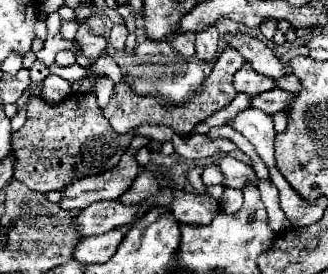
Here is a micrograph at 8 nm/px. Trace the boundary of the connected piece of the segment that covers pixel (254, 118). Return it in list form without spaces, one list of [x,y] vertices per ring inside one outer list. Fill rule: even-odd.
[[[249,107],[249,109],[241,111],[237,115],[237,119],[231,121],[229,125],[235,127],[241,135],[245,135],[253,143],[257,155],[261,157],[261,161],[267,167],[275,167],[273,143],[275,143],[277,133],[273,129],[273,115],[265,115],[263,111]]]

